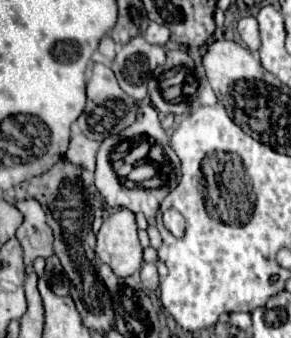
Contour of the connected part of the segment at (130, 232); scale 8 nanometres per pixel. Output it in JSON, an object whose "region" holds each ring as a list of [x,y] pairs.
{"region":[[[123,208],[107,216],[97,234],[95,254],[103,264],[111,266],[117,276],[131,276],[139,272],[143,264],[143,248],[137,238],[133,212]]]}

